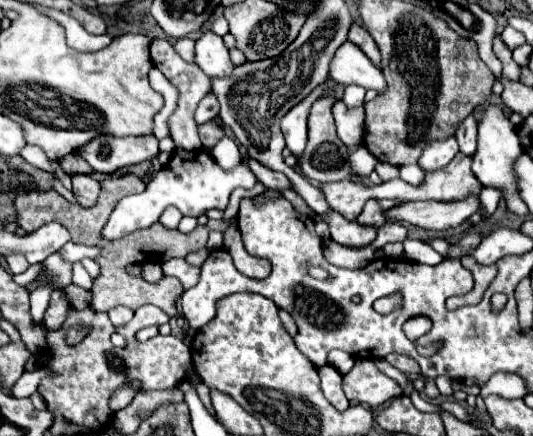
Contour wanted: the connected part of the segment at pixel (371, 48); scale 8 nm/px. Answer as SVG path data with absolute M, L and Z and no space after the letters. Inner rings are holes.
M355 22L351 24L351 28L349 28L349 36L347 36L353 44L357 44L369 58L371 58L371 62L375 62L377 66L381 66L379 64L379 58L381 58L381 54L379 54L379 48L377 48L377 44L373 42L373 38L369 36L369 32L365 30L365 28L361 28L361 26L357 26Z

